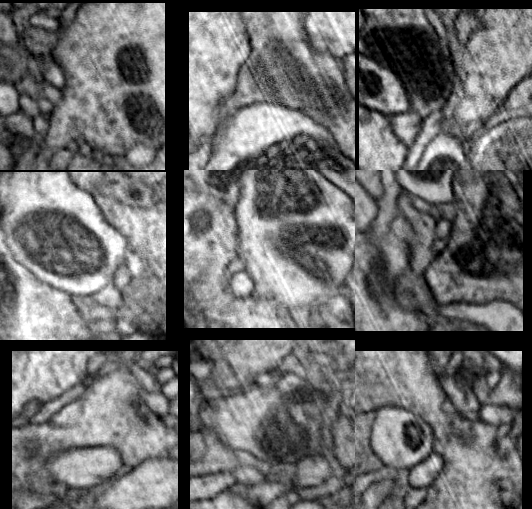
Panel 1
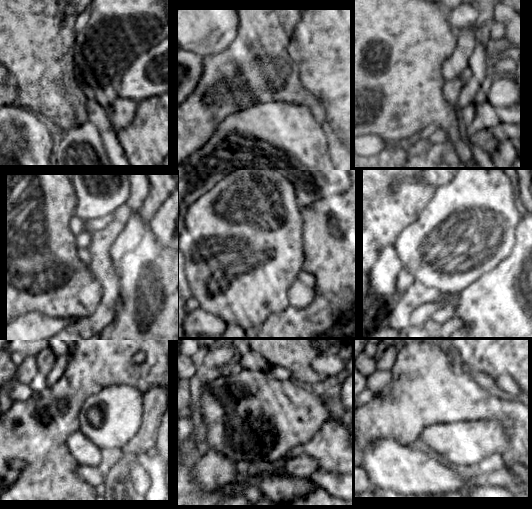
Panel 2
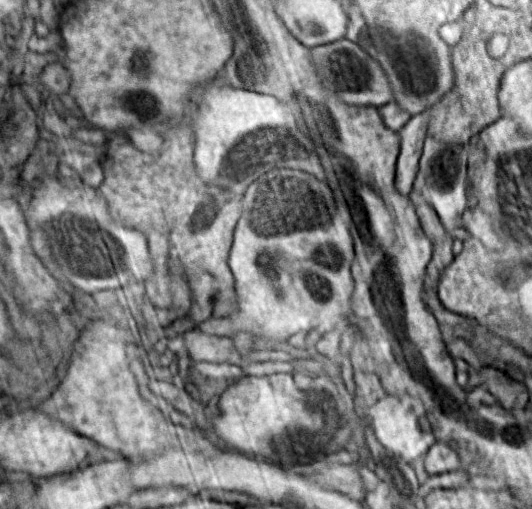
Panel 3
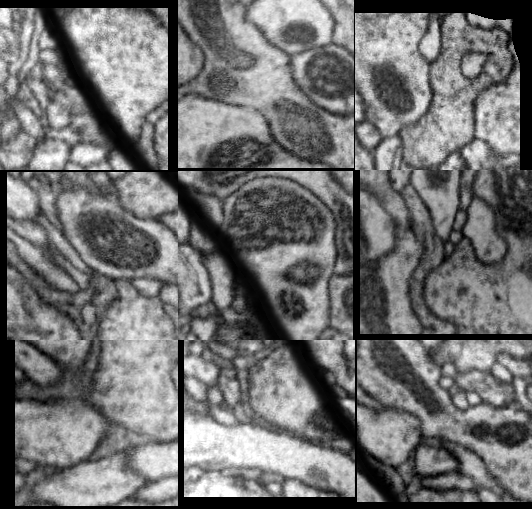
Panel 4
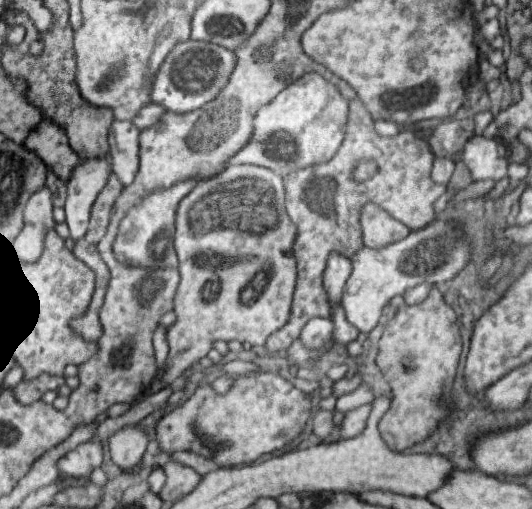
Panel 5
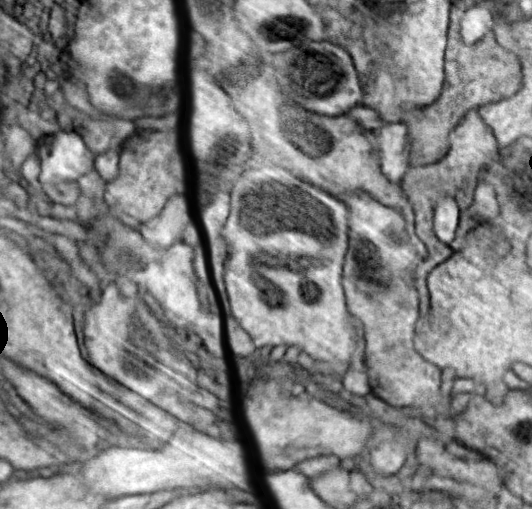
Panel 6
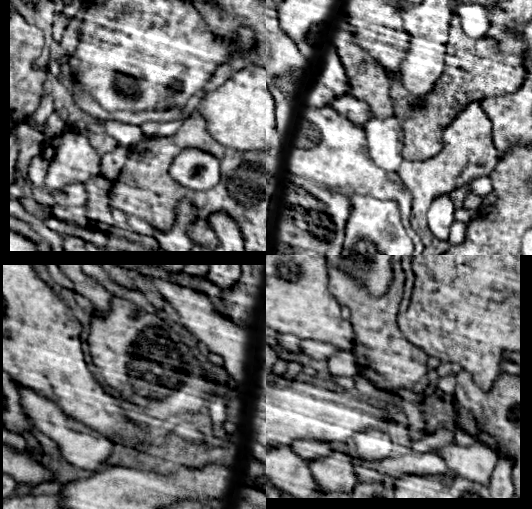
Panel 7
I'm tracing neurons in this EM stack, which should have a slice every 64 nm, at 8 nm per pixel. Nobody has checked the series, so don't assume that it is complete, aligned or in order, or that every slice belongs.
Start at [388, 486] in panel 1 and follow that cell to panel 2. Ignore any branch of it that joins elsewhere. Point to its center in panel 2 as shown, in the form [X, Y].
[140, 480]

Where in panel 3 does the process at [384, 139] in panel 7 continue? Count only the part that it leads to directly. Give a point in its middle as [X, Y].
[417, 130]

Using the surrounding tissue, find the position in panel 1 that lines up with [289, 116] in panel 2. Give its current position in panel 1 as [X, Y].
[248, 119]

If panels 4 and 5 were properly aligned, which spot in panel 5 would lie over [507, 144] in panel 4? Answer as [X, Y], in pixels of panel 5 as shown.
[1, 125]

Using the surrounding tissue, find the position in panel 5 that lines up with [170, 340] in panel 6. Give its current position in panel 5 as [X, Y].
[374, 342]

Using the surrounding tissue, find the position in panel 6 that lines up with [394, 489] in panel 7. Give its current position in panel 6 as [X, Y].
[401, 506]

